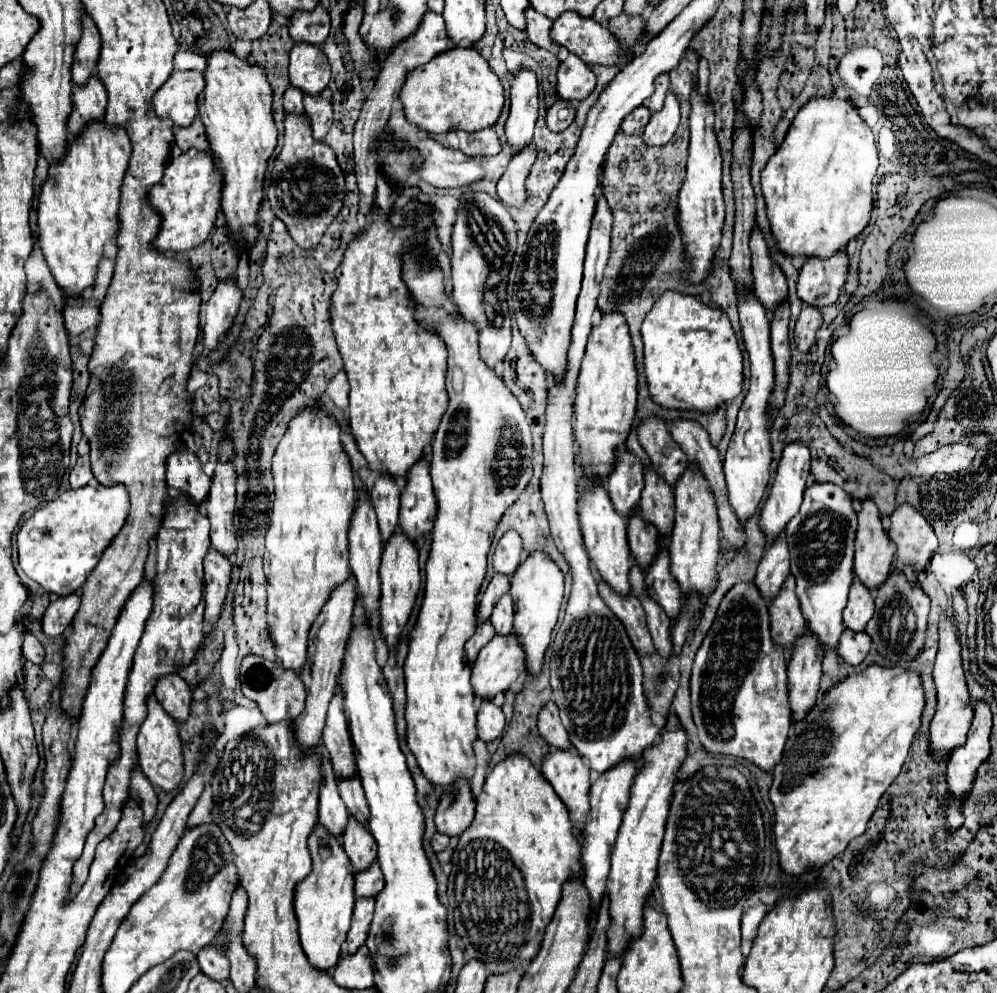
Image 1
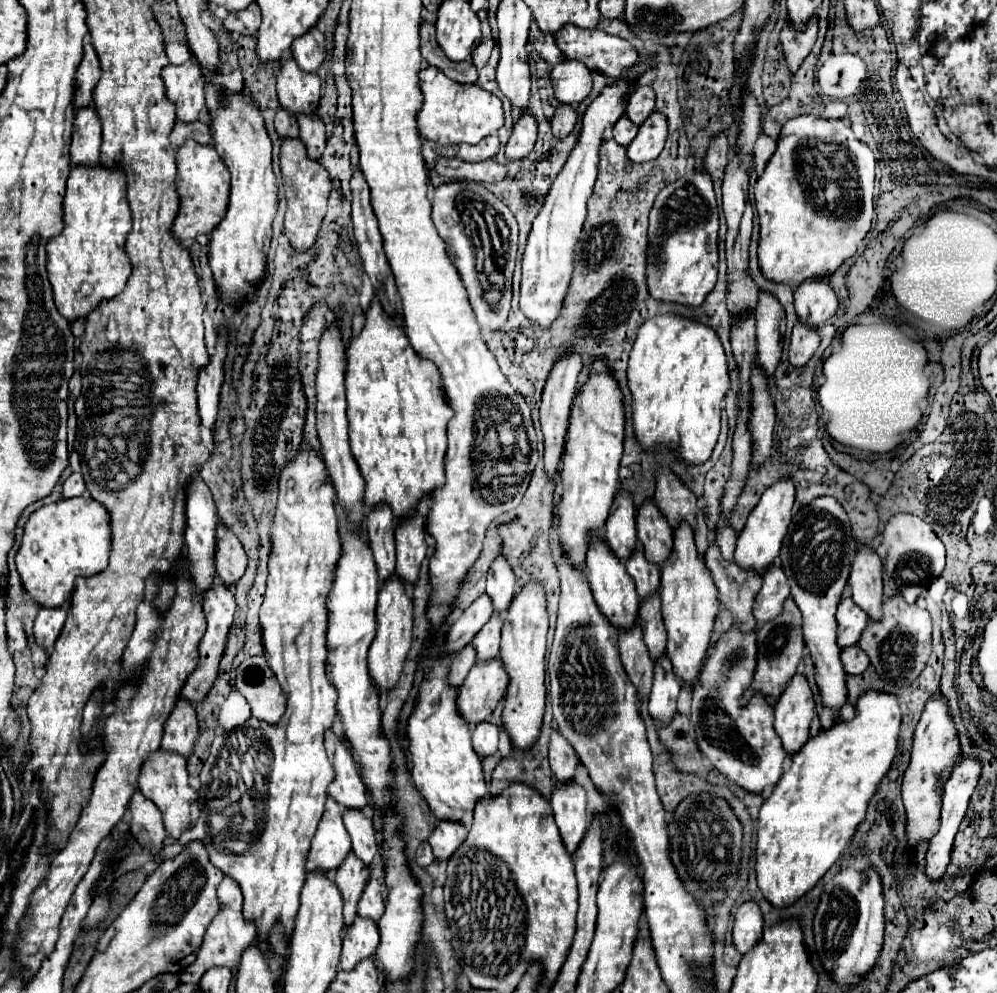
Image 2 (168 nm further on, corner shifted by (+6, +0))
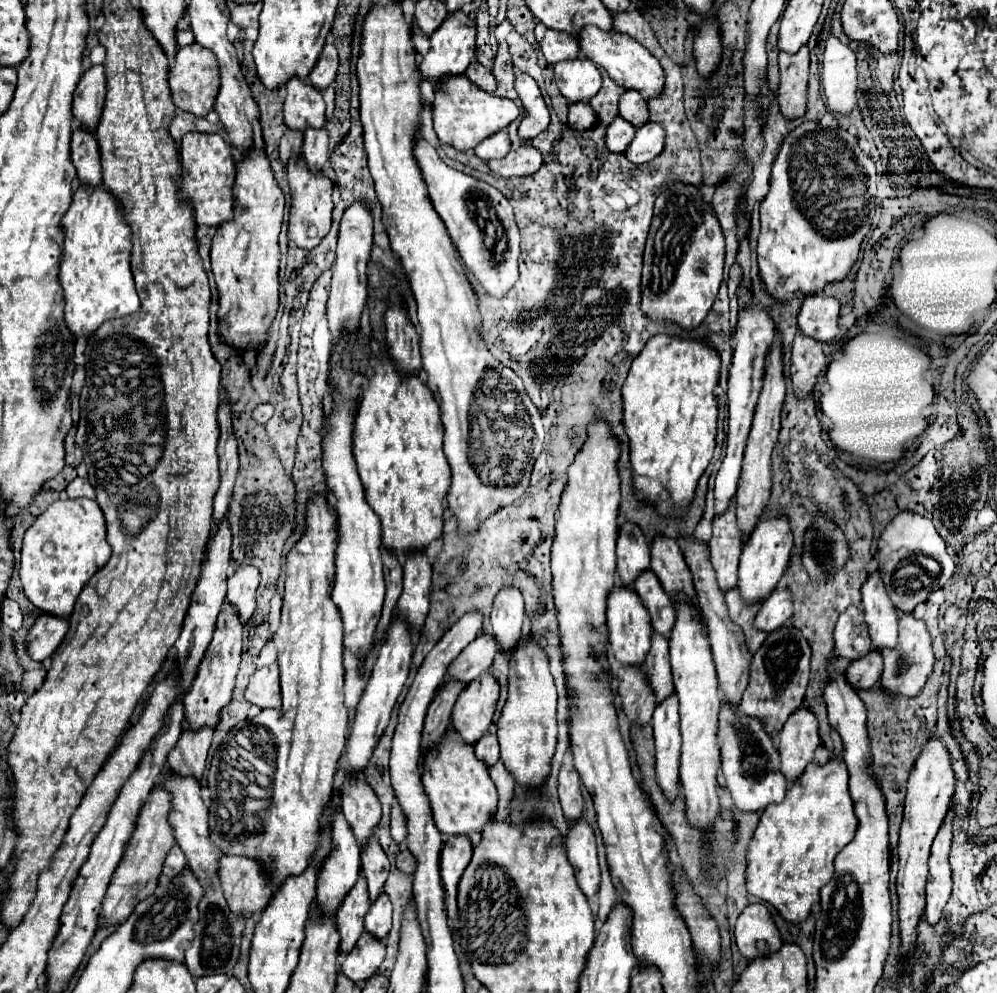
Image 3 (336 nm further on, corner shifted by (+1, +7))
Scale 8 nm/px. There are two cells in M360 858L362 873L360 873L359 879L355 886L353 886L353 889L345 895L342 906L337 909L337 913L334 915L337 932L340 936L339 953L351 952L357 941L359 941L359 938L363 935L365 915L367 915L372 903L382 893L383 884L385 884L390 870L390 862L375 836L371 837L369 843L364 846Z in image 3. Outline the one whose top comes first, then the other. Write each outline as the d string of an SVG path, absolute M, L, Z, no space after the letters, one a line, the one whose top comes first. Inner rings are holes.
M375 836L364 846L360 858L361 870L368 885L369 900L374 903L388 878L390 862Z
M363 873L353 889L345 895L342 906L334 915L340 936L339 953L349 953L364 933L364 919L372 902L369 900L368 885Z

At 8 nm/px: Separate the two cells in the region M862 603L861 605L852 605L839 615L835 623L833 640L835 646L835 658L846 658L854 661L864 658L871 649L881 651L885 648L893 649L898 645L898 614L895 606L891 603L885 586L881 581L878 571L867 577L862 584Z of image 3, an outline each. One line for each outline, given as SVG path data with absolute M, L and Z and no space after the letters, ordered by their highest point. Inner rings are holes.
M878 571L867 577L862 584L862 607L872 649L881 651L898 645L898 614L891 603Z
M852 605L839 615L833 632L835 658L854 661L872 649L871 637L860 605Z

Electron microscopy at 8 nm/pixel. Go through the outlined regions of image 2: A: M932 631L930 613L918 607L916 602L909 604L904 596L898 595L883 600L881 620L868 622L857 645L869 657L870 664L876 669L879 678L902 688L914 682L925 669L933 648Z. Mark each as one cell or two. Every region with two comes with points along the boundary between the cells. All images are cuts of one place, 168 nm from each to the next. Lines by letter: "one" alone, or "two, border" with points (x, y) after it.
A: one

